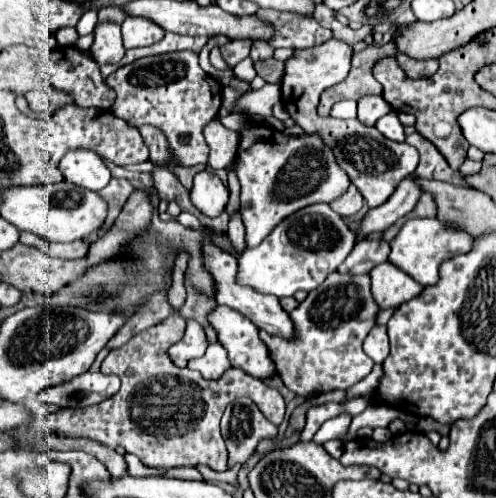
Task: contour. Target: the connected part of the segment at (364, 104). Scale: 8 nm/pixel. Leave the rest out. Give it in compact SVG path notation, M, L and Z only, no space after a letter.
M366 96L358 102L358 120L364 122L366 126L374 126L376 120L384 114L388 114L392 106L382 96Z

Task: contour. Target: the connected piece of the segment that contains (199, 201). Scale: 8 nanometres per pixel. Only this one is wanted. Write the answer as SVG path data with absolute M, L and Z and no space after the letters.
M202 170L194 176L190 196L198 210L208 216L218 216L228 202L228 188L212 170Z

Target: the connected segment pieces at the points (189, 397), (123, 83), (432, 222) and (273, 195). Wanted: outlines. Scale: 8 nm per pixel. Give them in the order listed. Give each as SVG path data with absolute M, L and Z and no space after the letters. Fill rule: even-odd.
M170 316L168 320L136 334L122 348L112 350L102 362L102 372L120 376L122 388L100 404L66 408L70 410L68 420L60 418L60 412L54 414L56 420L52 422L52 430L60 436L96 440L108 448L124 446L126 452L136 454L146 466L154 468L208 464L214 470L226 470L228 456L220 436L220 418L230 400L240 396L252 398L260 412L280 426L286 402L276 388L270 388L262 380L256 380L236 368L228 368L218 380L206 380L196 370L172 364L168 358L168 346L178 342L176 320L182 318Z
M184 50L166 56L140 58L112 72L106 78L106 84L116 90L114 112L122 112L114 116L124 118L132 126L152 124L164 130L168 144L174 150L174 156L182 162L182 166L208 162L210 148L204 138L204 126L212 118L216 118L222 106L222 86L200 68L198 54ZM148 102L150 102L150 114L138 114L140 110L146 108ZM182 136L186 136L184 142L180 142Z
M414 218L408 220L396 238L390 242L390 256L388 262L392 262L396 268L404 270L408 276L412 276L422 286L430 286L438 282L438 266L442 260L452 258L456 254L464 254L470 250L470 234L460 230L450 230L444 222L436 218Z
M250 124L240 132L234 170L242 186L240 200L248 248L258 246L286 216L316 202L332 202L350 186L350 180L336 164L332 150L324 146L316 134L292 138L262 124Z

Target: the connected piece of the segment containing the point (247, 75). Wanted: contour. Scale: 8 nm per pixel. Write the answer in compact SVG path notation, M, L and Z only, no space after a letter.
M250 58L242 60L242 62L234 68L234 74L236 74L238 78L246 80L246 82L252 82L252 78L254 78L254 62L252 62Z

